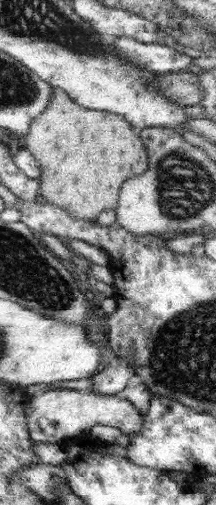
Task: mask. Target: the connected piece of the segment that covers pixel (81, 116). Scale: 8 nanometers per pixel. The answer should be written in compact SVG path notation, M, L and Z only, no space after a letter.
M54 88L49 108L33 121L25 137L25 148L41 163L41 197L55 206L63 206L73 218L93 223L101 212L116 211L125 182L150 167L148 147L127 118L89 110L60 88Z

